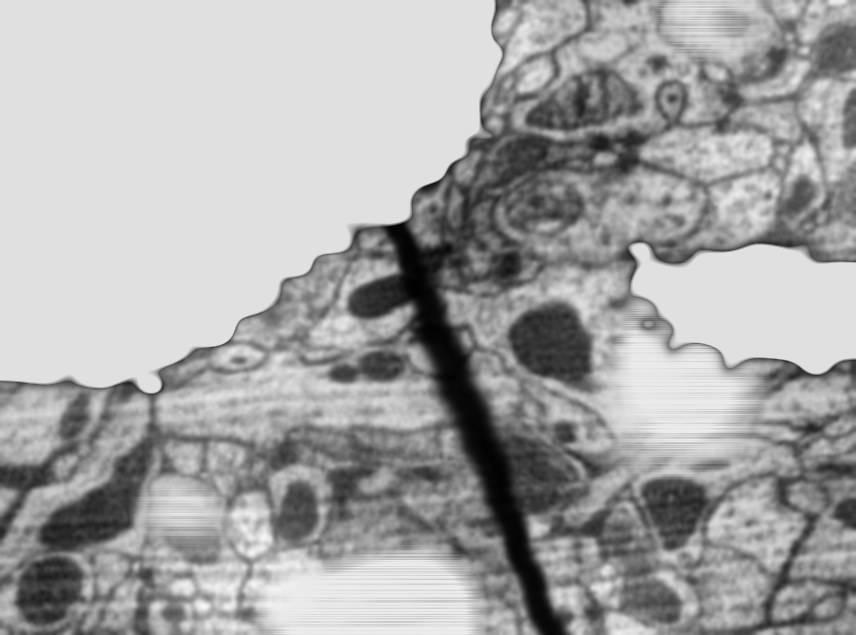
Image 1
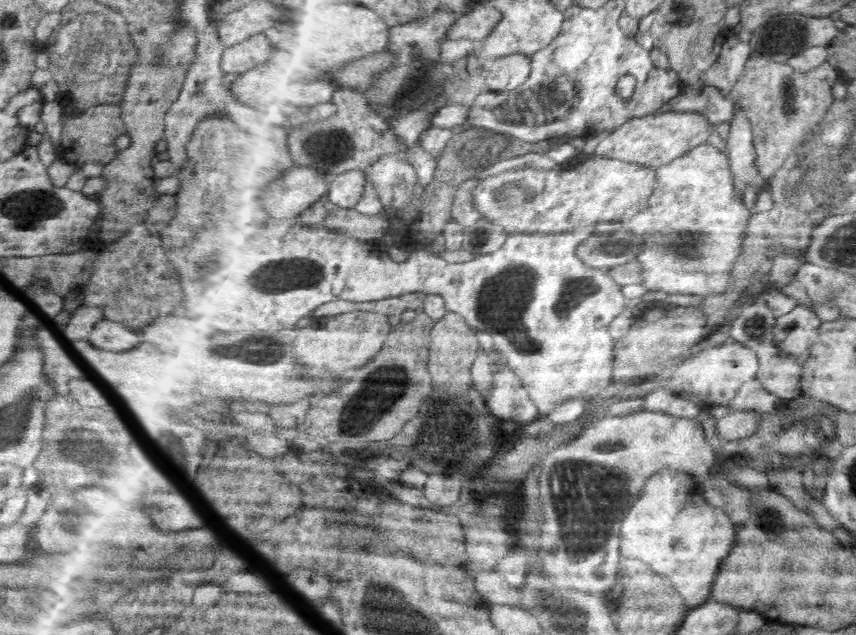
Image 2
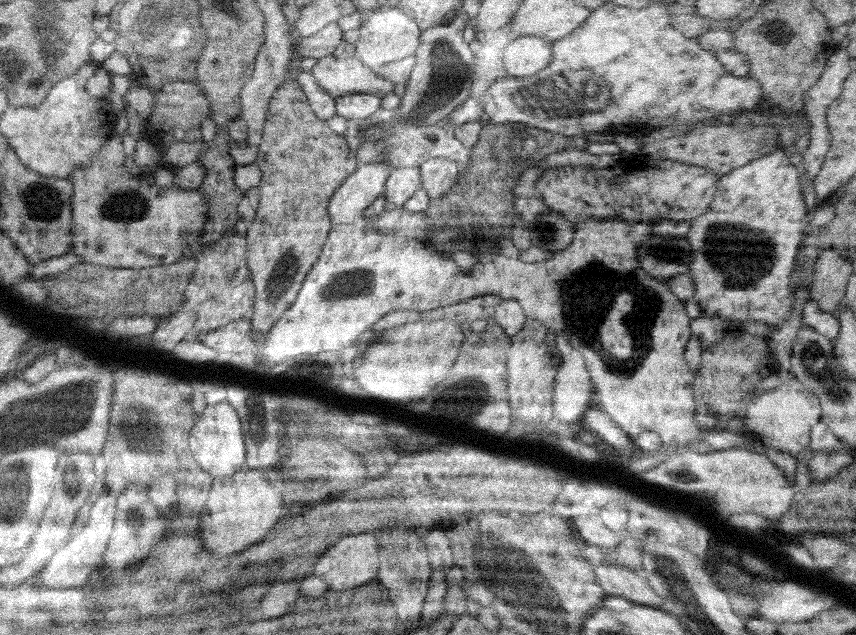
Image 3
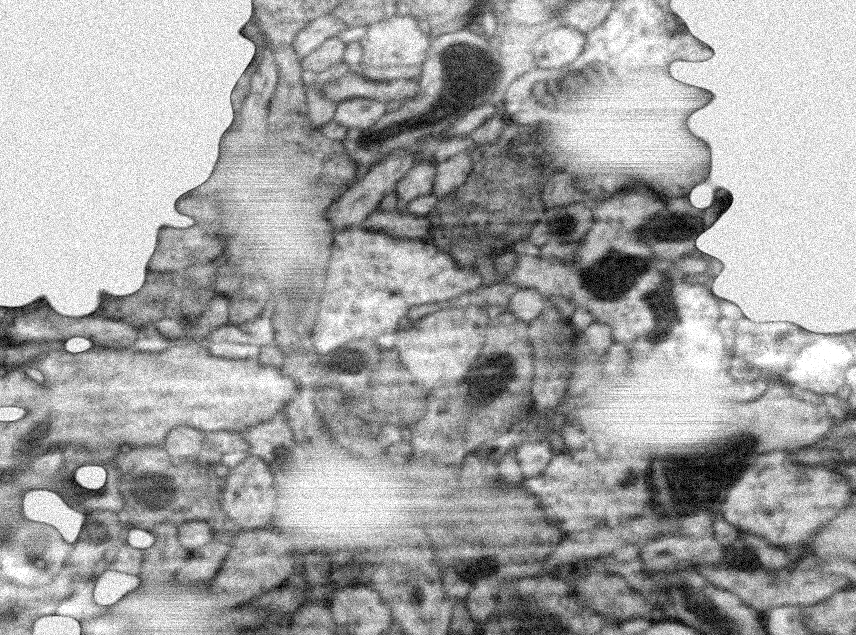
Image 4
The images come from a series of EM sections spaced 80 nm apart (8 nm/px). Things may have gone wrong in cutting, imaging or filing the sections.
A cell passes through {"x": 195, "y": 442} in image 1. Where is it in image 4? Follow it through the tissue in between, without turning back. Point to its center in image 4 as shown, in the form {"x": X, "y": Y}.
{"x": 182, "y": 441}

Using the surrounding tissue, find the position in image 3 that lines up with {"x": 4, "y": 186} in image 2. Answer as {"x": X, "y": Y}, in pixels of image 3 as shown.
{"x": 94, "y": 179}

